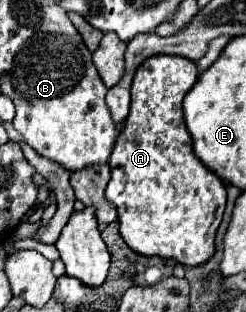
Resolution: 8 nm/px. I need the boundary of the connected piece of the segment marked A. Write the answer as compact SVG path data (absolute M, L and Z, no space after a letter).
M152 56L138 68L130 116L114 144L112 180L106 188L106 198L118 208L120 236L134 252L172 258L190 268L214 256L214 238L226 206L224 182L194 156L184 122L182 100L196 80L196 64L178 56Z

